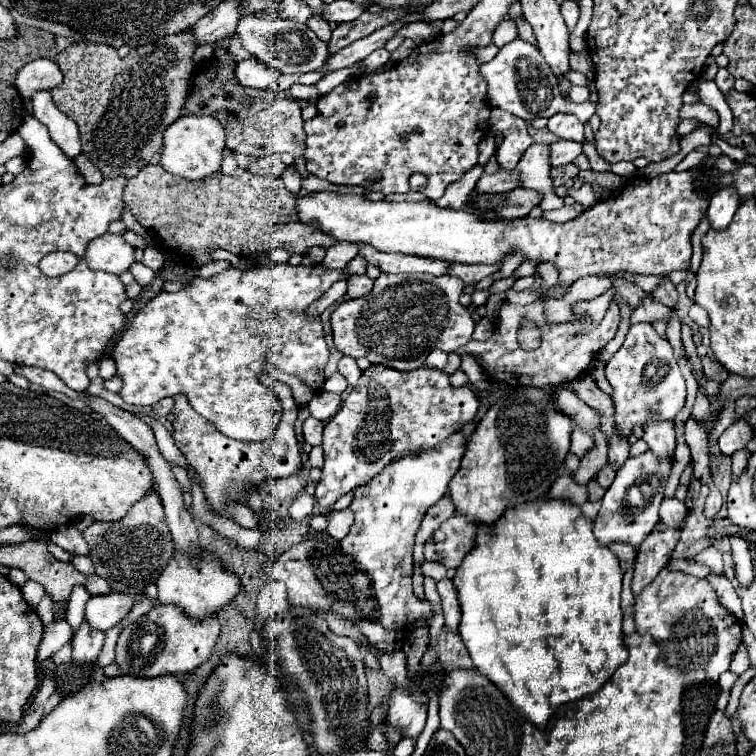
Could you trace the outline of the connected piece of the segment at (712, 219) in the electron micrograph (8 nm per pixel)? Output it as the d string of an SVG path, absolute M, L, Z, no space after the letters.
M733 186L721 188L719 196L713 196L711 204L707 208L707 220L709 220L711 228L713 230L725 230L731 224L739 204L741 202L739 202L739 196L737 196Z

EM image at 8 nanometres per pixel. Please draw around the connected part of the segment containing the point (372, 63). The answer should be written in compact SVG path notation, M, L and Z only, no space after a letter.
M381 48L381 50L373 52L373 54L369 54L369 56L367 56L367 60L363 60L365 74L373 74L377 68L385 66L385 62L389 60L389 56L391 56L391 54L389 54L385 48Z

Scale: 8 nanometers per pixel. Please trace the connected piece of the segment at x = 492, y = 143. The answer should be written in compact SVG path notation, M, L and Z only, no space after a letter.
M487 134L483 140L481 140L481 156L478 158L478 163L481 166L485 166L487 164L489 158L495 154L495 150L497 150L497 143L493 134Z

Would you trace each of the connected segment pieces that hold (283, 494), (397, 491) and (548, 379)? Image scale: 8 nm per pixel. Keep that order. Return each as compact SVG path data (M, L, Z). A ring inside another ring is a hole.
M303 452L301 456L301 468L291 474L289 478L281 478L281 480L271 480L265 484L265 488L275 496L275 498L281 498L281 500L287 500L287 498L295 498L303 488L305 484L309 482L309 470L311 470L311 464L309 464L309 456Z
M455 432L441 448L407 454L387 464L375 480L355 488L349 510L355 514L355 522L349 534L341 540L341 548L349 554L361 570L371 578L375 600L379 604L377 624L395 628L401 632L411 630L415 624L429 624L433 620L433 606L429 600L421 600L413 592L413 548L415 534L429 506L439 502L449 486L449 480L459 470L461 456L465 452L465 438Z
M537 300L529 306L503 304L503 308L499 312L499 320L493 330L493 336L487 342L471 340L463 348L459 348L457 354L463 356L465 352L469 352L473 356L479 356L479 364L487 370L487 374L493 380L507 382L511 386L519 384L519 380L521 380L519 376L531 376L533 386L559 386L571 378L583 376L587 372L587 368L593 362L593 358L597 356L597 352L615 336L619 320L621 320L619 308L615 302L611 302L605 318L595 328L591 326L589 316L575 314L575 318L577 318L577 322L573 322L573 324L553 326L553 324L545 324L545 320L543 320L543 300ZM525 320L531 320L541 332L541 344L535 350L523 350L517 340L517 332L521 328L521 322L525 322ZM579 332L583 332L583 334L577 336Z

